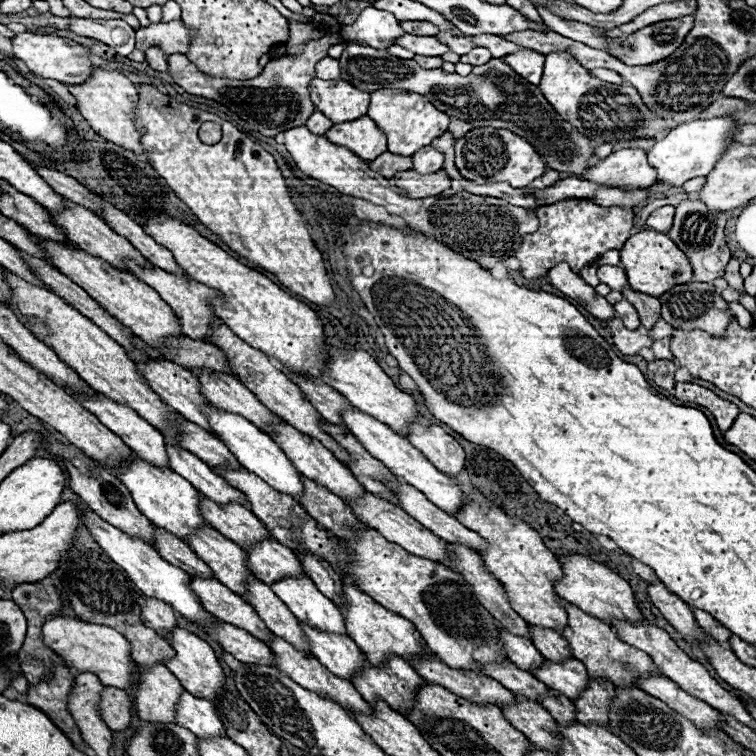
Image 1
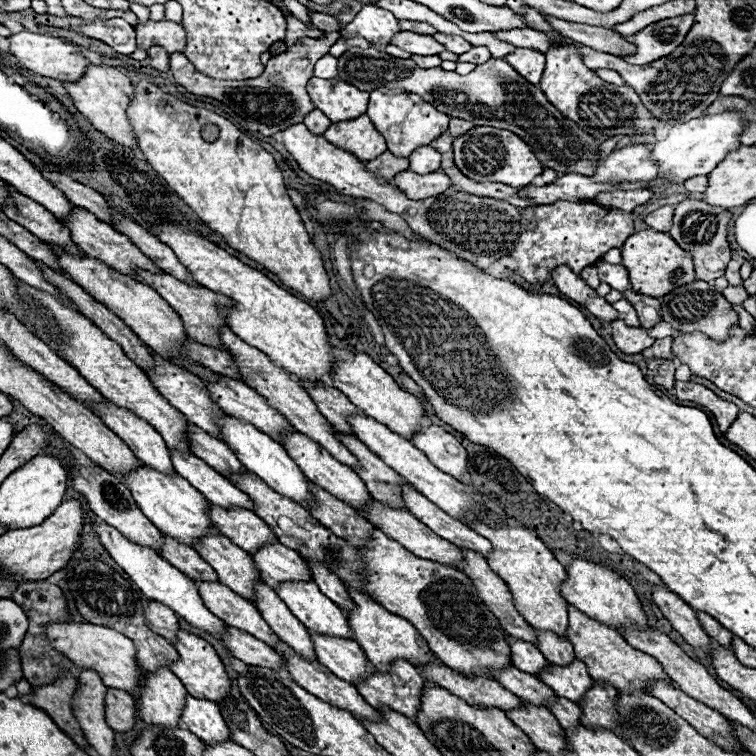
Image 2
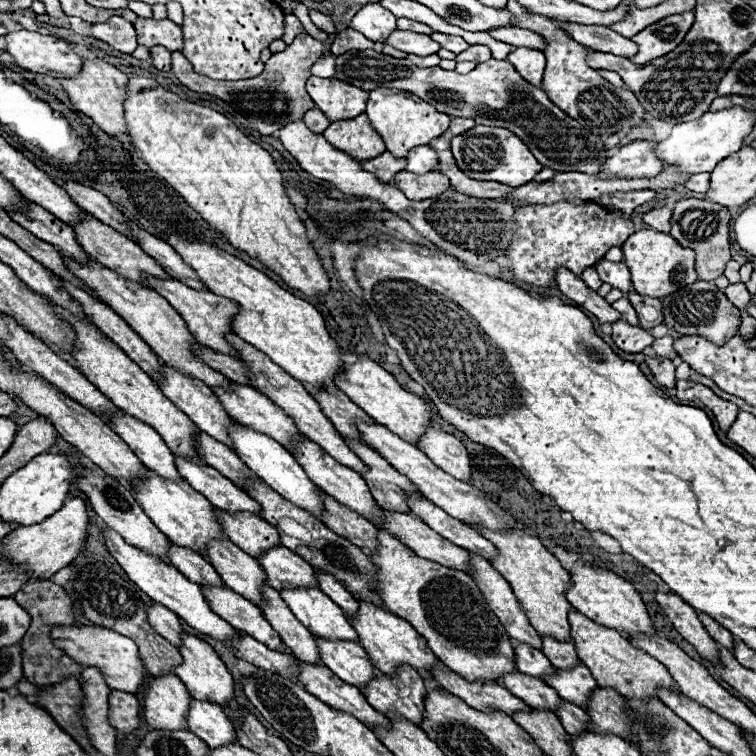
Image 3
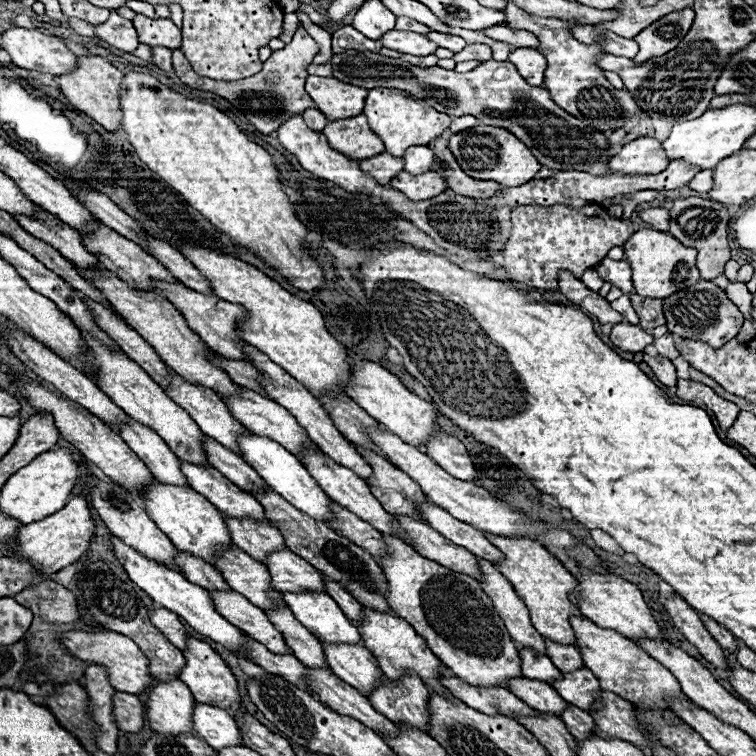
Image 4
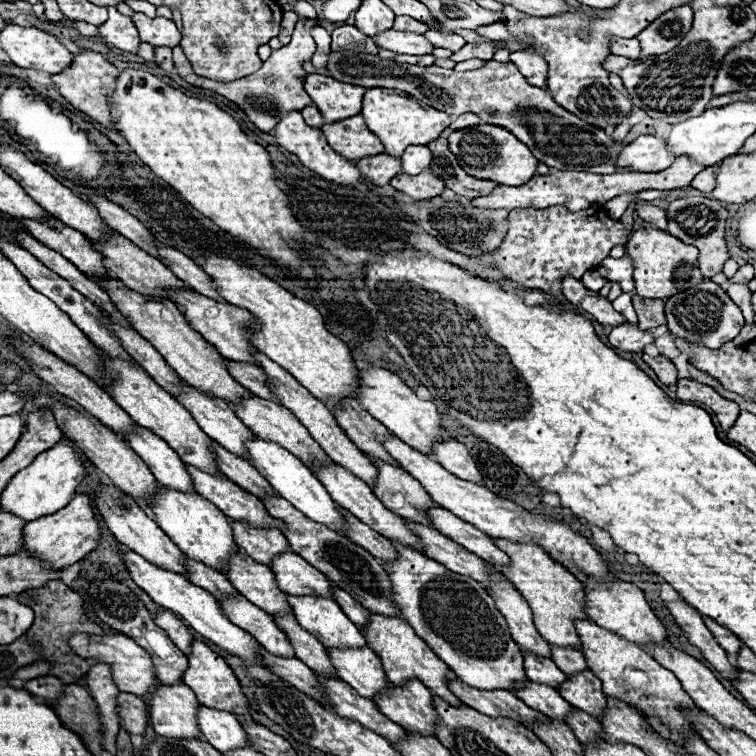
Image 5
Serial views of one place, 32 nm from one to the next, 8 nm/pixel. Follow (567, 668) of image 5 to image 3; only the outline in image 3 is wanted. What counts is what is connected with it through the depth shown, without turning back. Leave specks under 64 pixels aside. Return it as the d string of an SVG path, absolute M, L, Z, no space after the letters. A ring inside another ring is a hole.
M542 636L542 652L548 656L548 660L554 664L554 668L574 668L580 664L580 658L576 654L574 644L570 642L558 642L550 636Z

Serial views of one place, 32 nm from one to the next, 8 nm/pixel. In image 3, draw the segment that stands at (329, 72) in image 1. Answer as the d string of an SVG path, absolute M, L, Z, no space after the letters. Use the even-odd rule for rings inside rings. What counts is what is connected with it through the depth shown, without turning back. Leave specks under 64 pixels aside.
M334 56L326 58L326 60L320 60L311 67L311 74L321 78L332 78L334 76Z

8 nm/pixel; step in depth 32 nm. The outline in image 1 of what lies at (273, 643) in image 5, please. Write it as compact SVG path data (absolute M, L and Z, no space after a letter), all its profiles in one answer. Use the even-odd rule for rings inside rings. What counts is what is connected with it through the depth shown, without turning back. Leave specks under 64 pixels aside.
M190 578L190 580L192 588L196 588L196 596L200 596L200 602L204 602L204 608L208 608L208 612L212 612L216 618L228 624L236 624L246 632L252 632L252 636L256 636L258 640L266 642L274 640L274 634L260 620L256 610L240 596L236 596L230 588L226 588L218 580L206 578Z

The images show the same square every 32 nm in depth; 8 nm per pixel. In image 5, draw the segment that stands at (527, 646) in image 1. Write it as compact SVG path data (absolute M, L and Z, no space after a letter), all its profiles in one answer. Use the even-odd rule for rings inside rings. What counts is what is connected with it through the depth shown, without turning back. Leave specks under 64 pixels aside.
M524 652L526 662L526 674L530 680L538 684L548 684L552 688L558 688L562 682L566 682L566 674L552 662L552 660L538 660L540 656L532 656L530 652Z

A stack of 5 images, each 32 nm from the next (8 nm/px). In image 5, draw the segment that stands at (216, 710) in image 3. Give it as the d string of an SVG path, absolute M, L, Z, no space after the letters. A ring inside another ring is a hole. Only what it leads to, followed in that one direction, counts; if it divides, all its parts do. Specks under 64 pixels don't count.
M200 706L198 726L200 726L204 738L220 752L230 752L236 748L248 748L250 746L246 730L230 712Z

